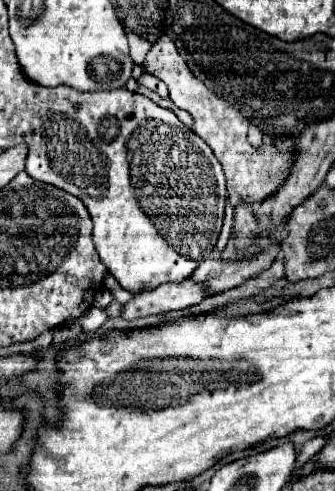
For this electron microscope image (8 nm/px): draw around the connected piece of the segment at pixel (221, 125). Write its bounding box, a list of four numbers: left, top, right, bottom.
[143,36,295,206]

